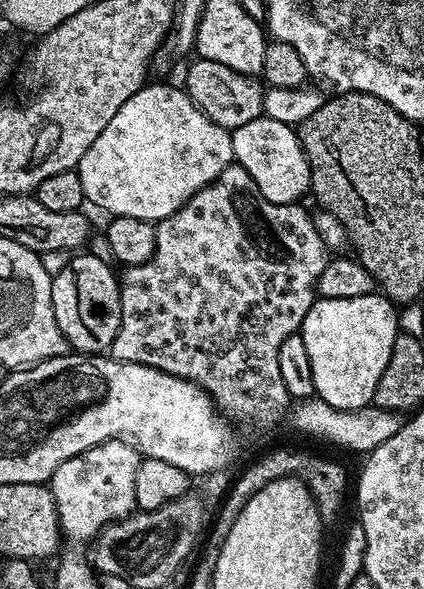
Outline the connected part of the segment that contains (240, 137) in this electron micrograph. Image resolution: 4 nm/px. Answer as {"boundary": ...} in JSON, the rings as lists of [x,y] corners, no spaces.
{"boundary":[[[261,115],[251,119],[245,126],[232,129],[231,141],[234,161],[250,174],[256,191],[263,199],[274,204],[291,204],[300,201],[301,196],[310,191],[310,165],[292,125]]]}

